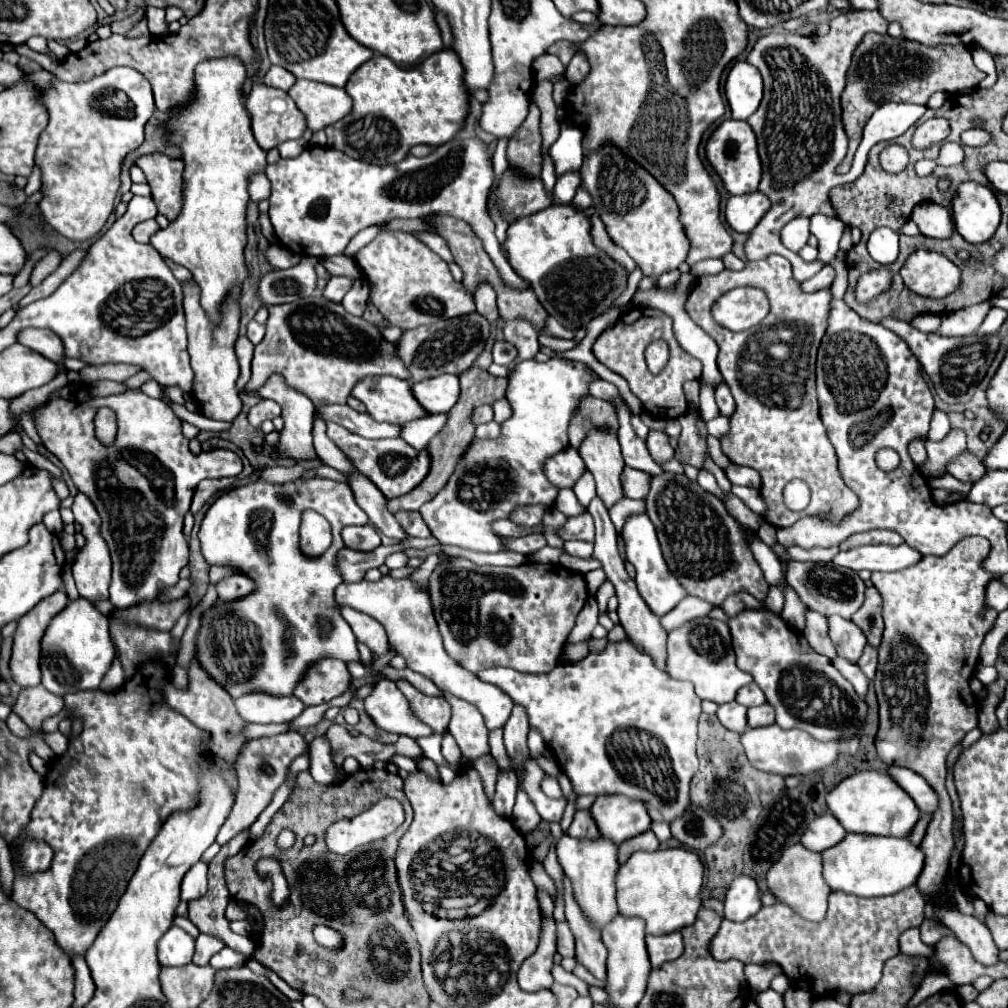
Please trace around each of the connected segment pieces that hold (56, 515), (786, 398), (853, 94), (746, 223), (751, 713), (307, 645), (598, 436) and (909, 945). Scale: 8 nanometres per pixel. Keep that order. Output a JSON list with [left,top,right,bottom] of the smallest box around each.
[[42,509,64,535],[686,255,858,527],[836,33,986,173],[726,191,770,233],[748,703,774,727],[196,477,368,699],[578,433,624,509],[902,929,934,957]]

